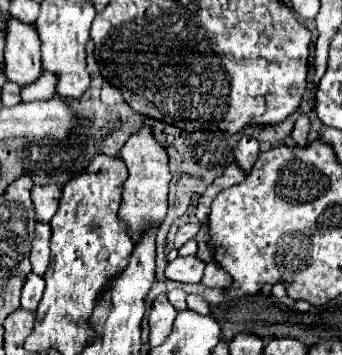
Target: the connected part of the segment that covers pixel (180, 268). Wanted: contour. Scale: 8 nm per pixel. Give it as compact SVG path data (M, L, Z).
M178 256L166 266L166 278L174 282L198 284L202 280L202 272L204 272L204 264L196 256L184 256L184 258Z

